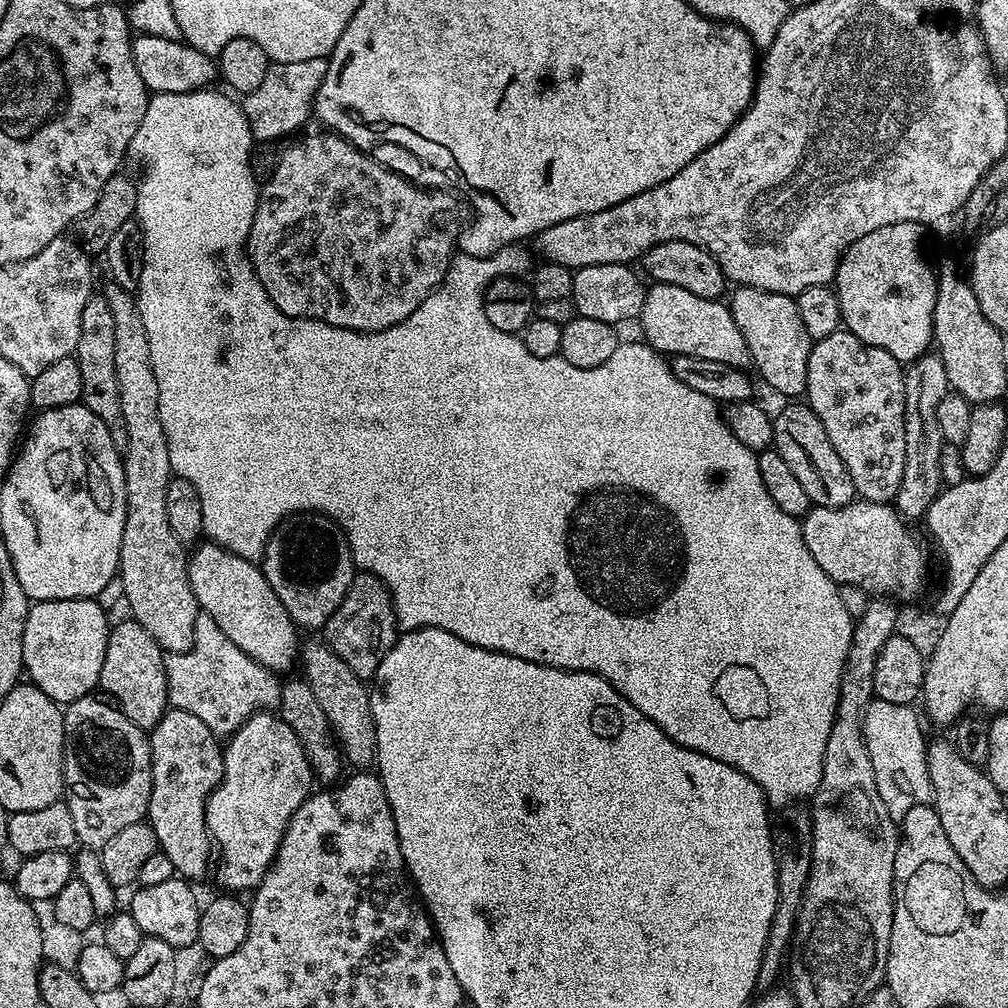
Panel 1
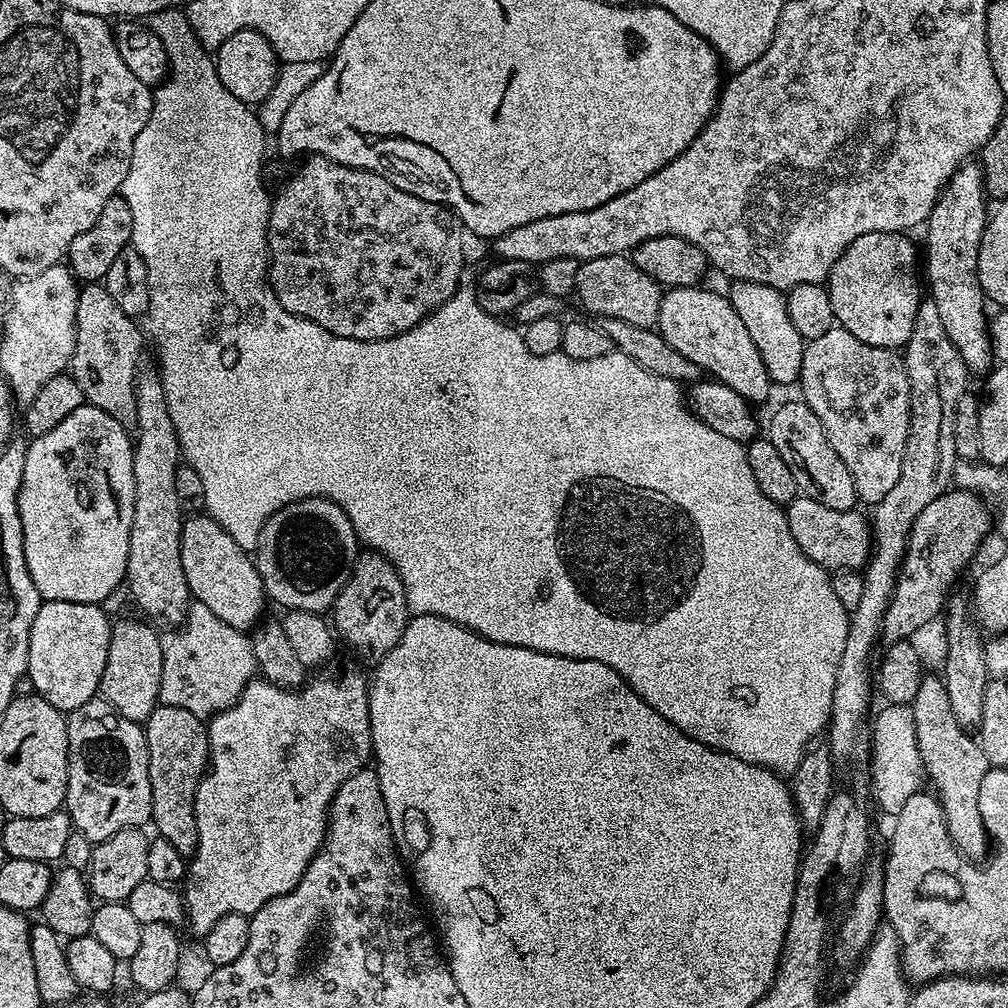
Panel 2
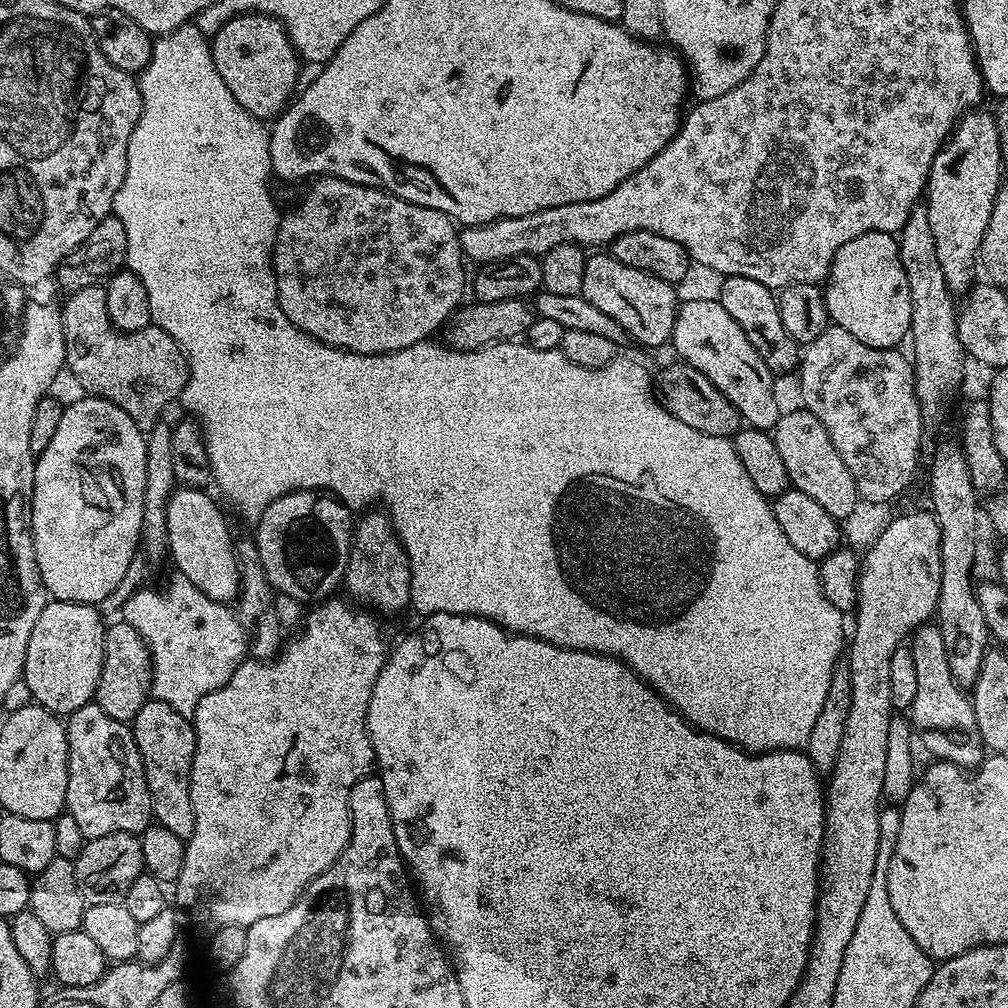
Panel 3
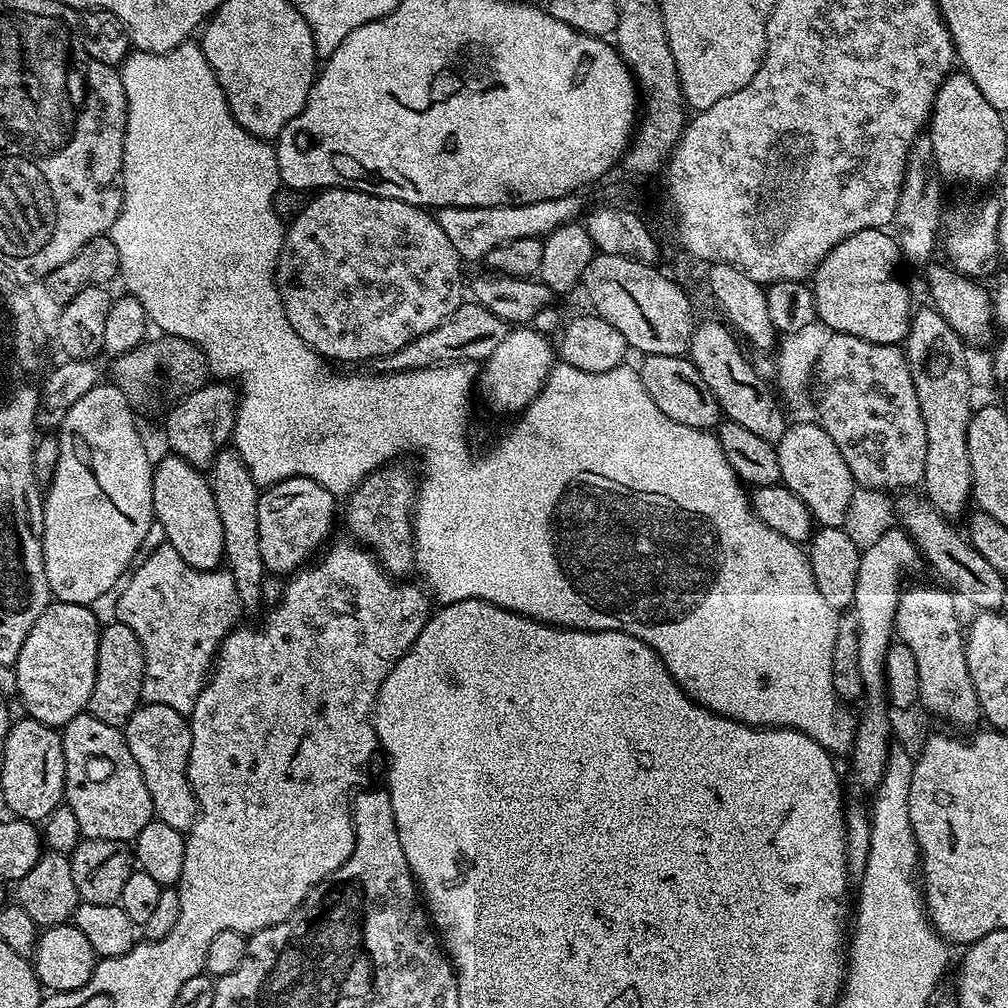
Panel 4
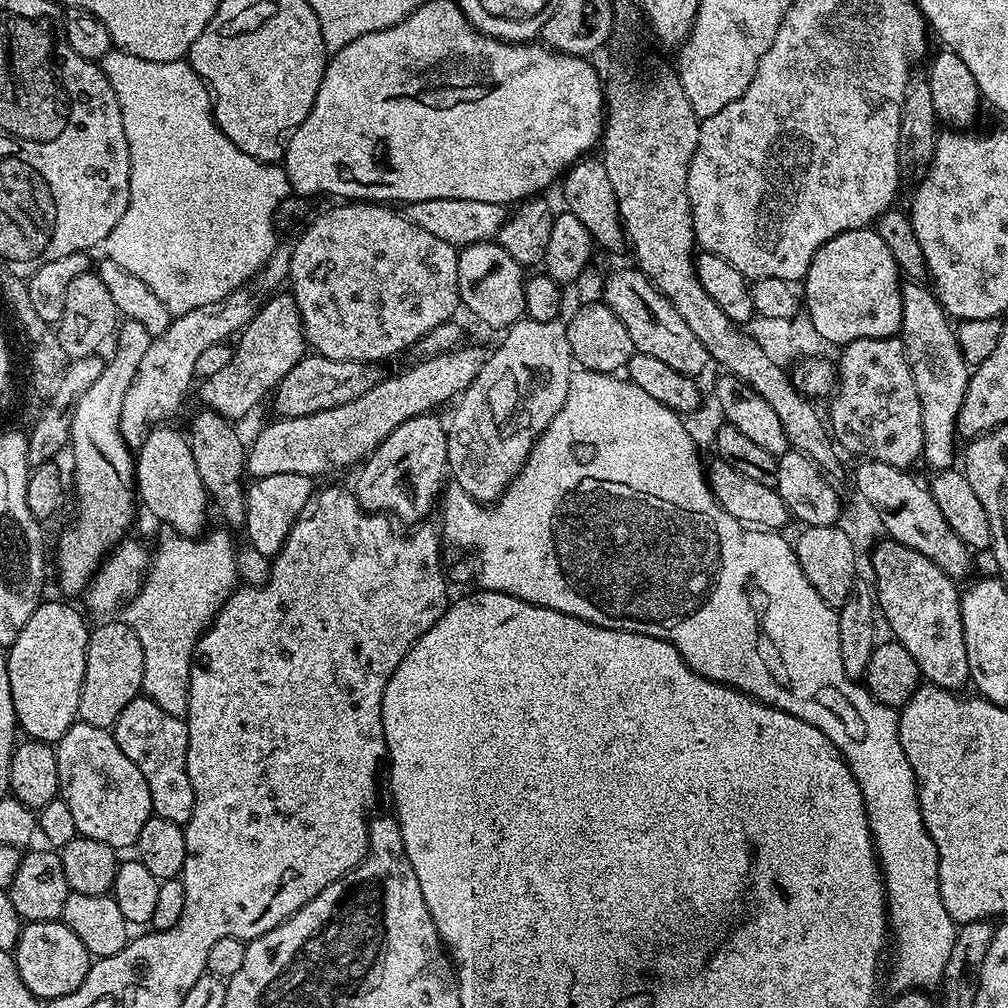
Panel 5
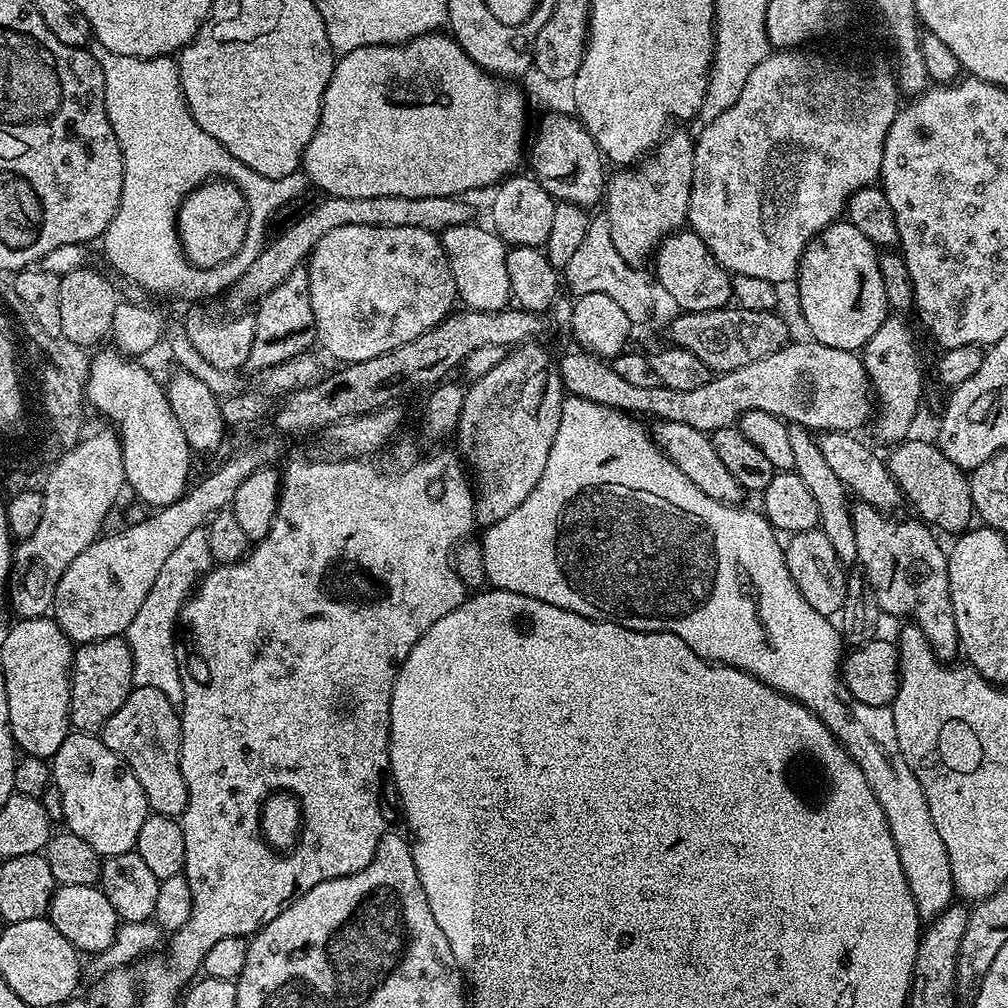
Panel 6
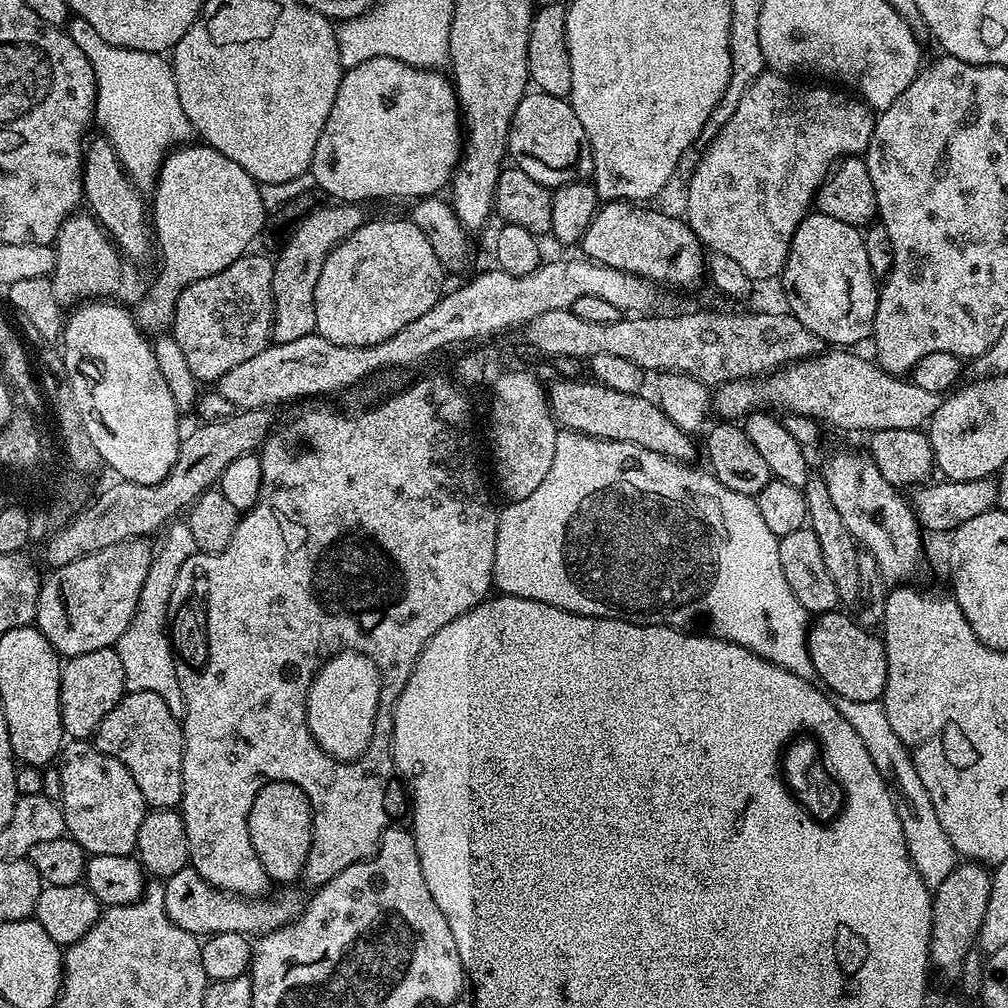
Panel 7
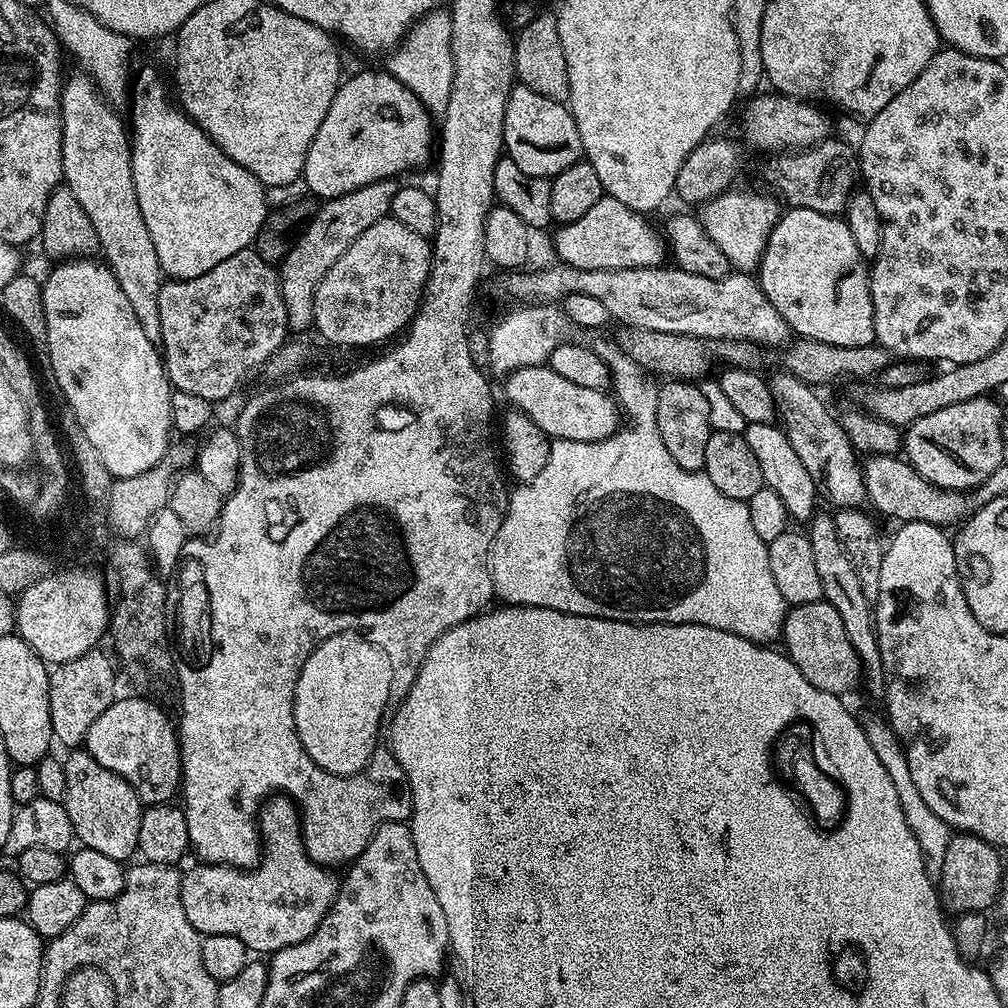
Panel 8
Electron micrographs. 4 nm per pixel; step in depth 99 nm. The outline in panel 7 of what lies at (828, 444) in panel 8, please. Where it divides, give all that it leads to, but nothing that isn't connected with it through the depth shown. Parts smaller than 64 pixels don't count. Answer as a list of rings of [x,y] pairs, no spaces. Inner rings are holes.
[[[836,452],[824,464],[822,475],[826,482],[826,490],[830,490],[830,499],[834,502],[834,507],[838,510],[838,515],[842,518],[842,526],[856,541],[863,551],[874,556],[874,562],[878,564],[880,577],[885,585],[900,586],[905,582],[912,582],[916,576],[916,571],[920,568],[920,551],[924,544],[920,541],[922,529],[920,523],[916,521],[916,515],[912,513],[911,505],[902,497],[901,493],[878,470],[878,466],[871,456],[860,452]]]

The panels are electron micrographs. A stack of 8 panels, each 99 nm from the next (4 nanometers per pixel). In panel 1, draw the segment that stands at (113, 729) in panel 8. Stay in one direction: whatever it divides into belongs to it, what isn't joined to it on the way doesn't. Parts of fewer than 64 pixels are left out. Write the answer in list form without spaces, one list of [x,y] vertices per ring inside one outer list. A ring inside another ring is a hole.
[[[169,707],[162,719],[150,729],[150,743],[152,785],[147,823],[154,830],[159,851],[164,852],[173,863],[175,875],[189,882],[197,882],[207,872],[209,875],[214,860],[214,845],[208,834],[204,807],[224,773],[221,741],[210,730],[210,726],[194,718],[194,714]]]

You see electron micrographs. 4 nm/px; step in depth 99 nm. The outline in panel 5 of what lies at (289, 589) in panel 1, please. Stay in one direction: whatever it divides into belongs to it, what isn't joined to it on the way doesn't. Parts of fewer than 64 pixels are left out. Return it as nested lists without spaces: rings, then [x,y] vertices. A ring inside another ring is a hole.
[[[270,474],[260,480],[252,480],[247,485],[245,520],[242,528],[243,531],[248,531],[248,536],[246,536],[247,543],[252,544],[254,550],[258,550],[258,554],[272,558],[280,551],[280,547],[287,540],[290,530],[294,527],[297,520],[305,515],[306,509],[309,507],[308,499],[312,496],[312,484],[314,484],[314,480],[311,476],[303,476],[302,474]]]

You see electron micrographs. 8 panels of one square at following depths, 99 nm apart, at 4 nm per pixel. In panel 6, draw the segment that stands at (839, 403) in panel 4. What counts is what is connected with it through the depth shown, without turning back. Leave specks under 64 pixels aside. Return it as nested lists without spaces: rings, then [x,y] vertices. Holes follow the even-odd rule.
[[[889,315],[882,326],[874,330],[862,349],[865,372],[878,401],[878,411],[874,416],[876,436],[887,446],[895,446],[909,439],[912,419],[920,408],[920,360],[916,357],[916,340],[907,322],[896,316],[899,315]]]

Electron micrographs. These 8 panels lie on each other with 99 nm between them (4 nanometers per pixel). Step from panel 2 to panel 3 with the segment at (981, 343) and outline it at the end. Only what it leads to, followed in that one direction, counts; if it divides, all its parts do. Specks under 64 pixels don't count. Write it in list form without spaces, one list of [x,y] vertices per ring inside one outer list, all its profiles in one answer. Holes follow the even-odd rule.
[[[980,111],[966,112],[960,117],[938,150],[926,185],[926,207],[934,233],[934,247],[938,249],[938,262],[946,276],[946,286],[953,294],[967,293],[974,283],[972,267],[977,267],[982,238],[986,226],[990,226],[994,198],[1002,179],[996,117],[991,111]]]

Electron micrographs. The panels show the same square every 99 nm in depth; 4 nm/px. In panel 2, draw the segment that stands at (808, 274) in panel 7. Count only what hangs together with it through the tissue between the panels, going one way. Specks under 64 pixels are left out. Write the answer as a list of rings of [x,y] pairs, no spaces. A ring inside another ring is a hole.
[[[871,232],[854,238],[834,262],[826,281],[836,324],[870,346],[903,349],[914,330],[914,318],[922,299],[916,285],[916,252],[907,235]]]

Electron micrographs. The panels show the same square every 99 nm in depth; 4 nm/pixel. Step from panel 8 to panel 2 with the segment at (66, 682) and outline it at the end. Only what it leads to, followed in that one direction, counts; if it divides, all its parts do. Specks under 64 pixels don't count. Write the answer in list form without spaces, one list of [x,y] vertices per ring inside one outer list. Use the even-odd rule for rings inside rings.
[[[116,620],[110,630],[110,650],[106,654],[106,670],[102,670],[99,695],[122,718],[130,718],[143,725],[160,704],[162,686],[161,633],[151,628],[151,623],[140,620]]]

